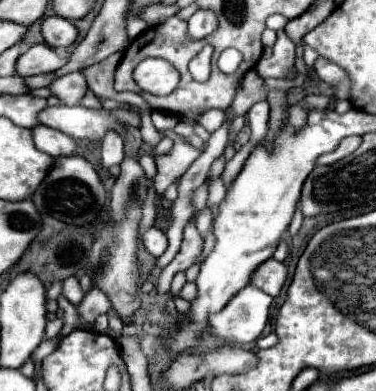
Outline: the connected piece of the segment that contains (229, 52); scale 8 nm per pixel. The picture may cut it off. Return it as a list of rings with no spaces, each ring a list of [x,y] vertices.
[[[227,48],[219,57],[219,69],[224,73],[234,73],[242,61],[239,51],[234,48]]]

